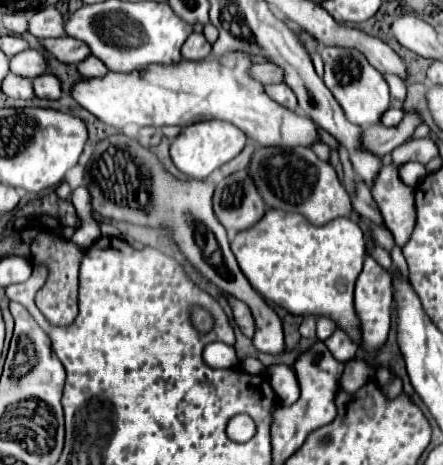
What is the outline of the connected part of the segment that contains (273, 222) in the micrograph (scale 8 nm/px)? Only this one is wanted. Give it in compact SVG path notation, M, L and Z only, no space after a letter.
M266 210L262 220L248 228L246 232L238 232L230 242L230 248L238 260L240 270L252 284L256 292L260 292L266 300L282 306L284 310L298 316L326 316L338 324L338 328L346 330L354 342L362 344L362 334L358 330L358 316L354 312L354 282L362 272L362 262L366 256L364 234L356 222L350 218L336 218L326 226L310 224L302 214L282 212L282 210Z

